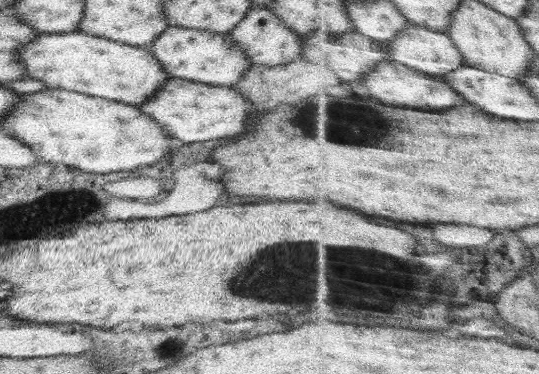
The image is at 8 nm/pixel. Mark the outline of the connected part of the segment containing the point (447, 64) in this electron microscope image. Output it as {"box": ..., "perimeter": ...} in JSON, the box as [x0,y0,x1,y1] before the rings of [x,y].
{"box":[384,25,467,75],"perimeter":[[[412,25],[410,29],[399,34],[397,38],[385,42],[384,46],[394,62],[400,62],[408,67],[423,71],[425,74],[444,75],[457,72],[467,66],[466,56],[454,39],[445,31],[432,30],[428,27]]]}

